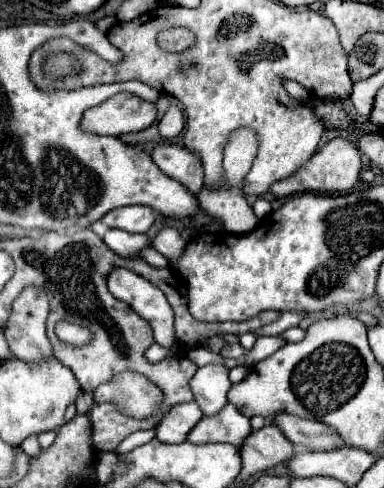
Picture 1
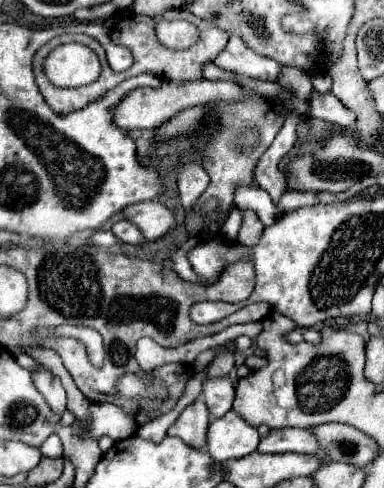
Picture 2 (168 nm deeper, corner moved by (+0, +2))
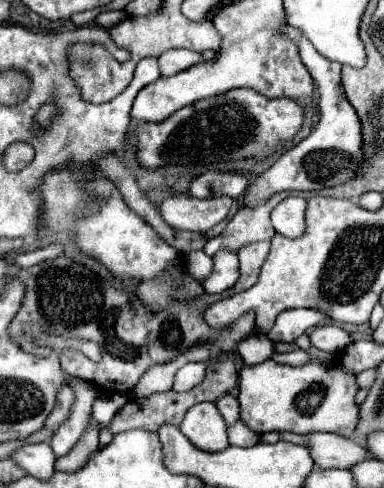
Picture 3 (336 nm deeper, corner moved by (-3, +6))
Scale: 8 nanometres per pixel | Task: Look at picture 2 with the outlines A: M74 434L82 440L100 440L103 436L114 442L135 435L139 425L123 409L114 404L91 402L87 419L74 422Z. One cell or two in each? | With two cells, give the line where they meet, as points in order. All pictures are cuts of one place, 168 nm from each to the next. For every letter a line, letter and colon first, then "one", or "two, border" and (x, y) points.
A: one

